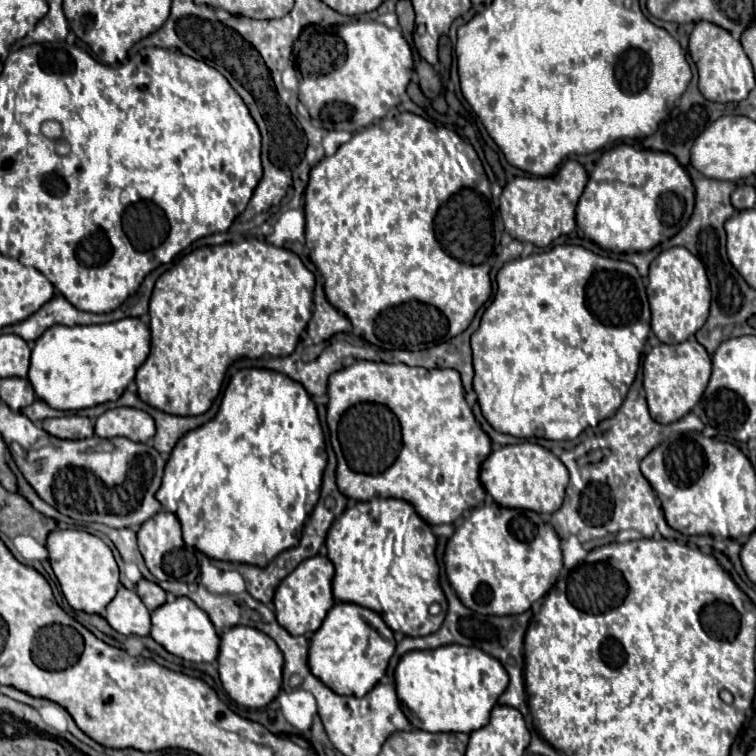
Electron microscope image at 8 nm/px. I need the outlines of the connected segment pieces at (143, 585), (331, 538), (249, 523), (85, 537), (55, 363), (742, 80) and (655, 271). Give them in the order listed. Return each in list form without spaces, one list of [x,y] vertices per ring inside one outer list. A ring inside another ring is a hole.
[[[141,578],[141,580],[137,582],[137,586],[135,586],[135,592],[137,592],[137,596],[143,600],[143,604],[145,604],[149,610],[151,610],[151,608],[157,608],[159,604],[165,602],[165,590],[163,590],[159,584],[151,582],[151,580]]]
[[[375,498],[369,502],[357,502],[335,520],[325,544],[327,556],[335,566],[333,598],[337,602],[353,602],[375,610],[392,631],[403,632],[407,636],[427,636],[441,628],[447,612],[447,600],[439,586],[439,562],[435,558],[437,536],[411,504],[399,498]],[[433,602],[441,604],[443,608],[437,616],[429,614],[429,606]]]
[[[243,368],[239,372],[233,374],[233,378],[229,380],[219,412],[215,414],[213,420],[205,422],[203,426],[187,432],[172,450],[171,456],[165,466],[163,475],[163,484],[157,490],[157,500],[161,502],[163,510],[171,512],[177,516],[181,526],[183,526],[183,540],[187,546],[201,550],[203,554],[207,554],[213,560],[225,560],[225,562],[241,562],[241,564],[253,564],[253,566],[267,566],[277,554],[281,554],[283,550],[295,548],[299,544],[301,538],[301,530],[303,524],[307,520],[307,516],[311,514],[313,506],[319,500],[319,490],[321,490],[321,478],[327,464],[327,452],[325,451],[325,442],[321,424],[319,424],[319,416],[317,416],[317,408],[311,400],[311,396],[307,394],[307,390],[291,380],[289,376],[283,376],[281,372],[275,370],[263,370],[263,368]]]
[[[53,530],[47,536],[45,546],[49,552],[49,564],[69,606],[89,614],[101,614],[103,608],[113,600],[119,586],[119,568],[111,548],[99,536],[93,536],[85,530]]]
[[[121,318],[109,324],[77,325],[73,328],[63,324],[55,324],[41,334],[31,352],[29,366],[29,382],[35,388],[35,394],[41,400],[47,400],[55,410],[83,410],[95,404],[105,404],[117,400],[127,384],[135,378],[137,368],[145,362],[149,354],[151,330],[139,318]]]
[[[697,22],[689,36],[689,54],[697,64],[699,90],[711,102],[741,102],[755,86],[751,62],[741,46],[725,28],[711,22]]]
[[[675,246],[661,252],[649,270],[647,298],[651,306],[651,330],[663,344],[679,344],[693,336],[709,316],[711,290],[705,268],[687,248]]]

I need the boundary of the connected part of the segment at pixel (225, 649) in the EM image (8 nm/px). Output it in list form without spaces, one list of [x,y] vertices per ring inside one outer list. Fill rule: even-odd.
[[[233,626],[221,634],[217,664],[219,664],[219,676],[223,688],[241,706],[263,708],[281,690],[283,654],[265,632],[253,626]]]

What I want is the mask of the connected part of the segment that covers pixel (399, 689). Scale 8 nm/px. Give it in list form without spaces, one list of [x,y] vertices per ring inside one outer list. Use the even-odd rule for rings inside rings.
[[[449,644],[435,650],[411,650],[395,668],[395,688],[409,722],[427,732],[473,732],[489,722],[489,712],[509,684],[503,664],[491,654]]]

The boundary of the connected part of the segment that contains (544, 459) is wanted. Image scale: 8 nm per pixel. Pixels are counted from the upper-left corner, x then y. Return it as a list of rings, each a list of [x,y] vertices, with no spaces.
[[[521,442],[515,446],[501,446],[481,464],[481,484],[499,506],[523,508],[533,512],[555,512],[563,504],[569,472],[565,464],[547,448],[535,442]]]

